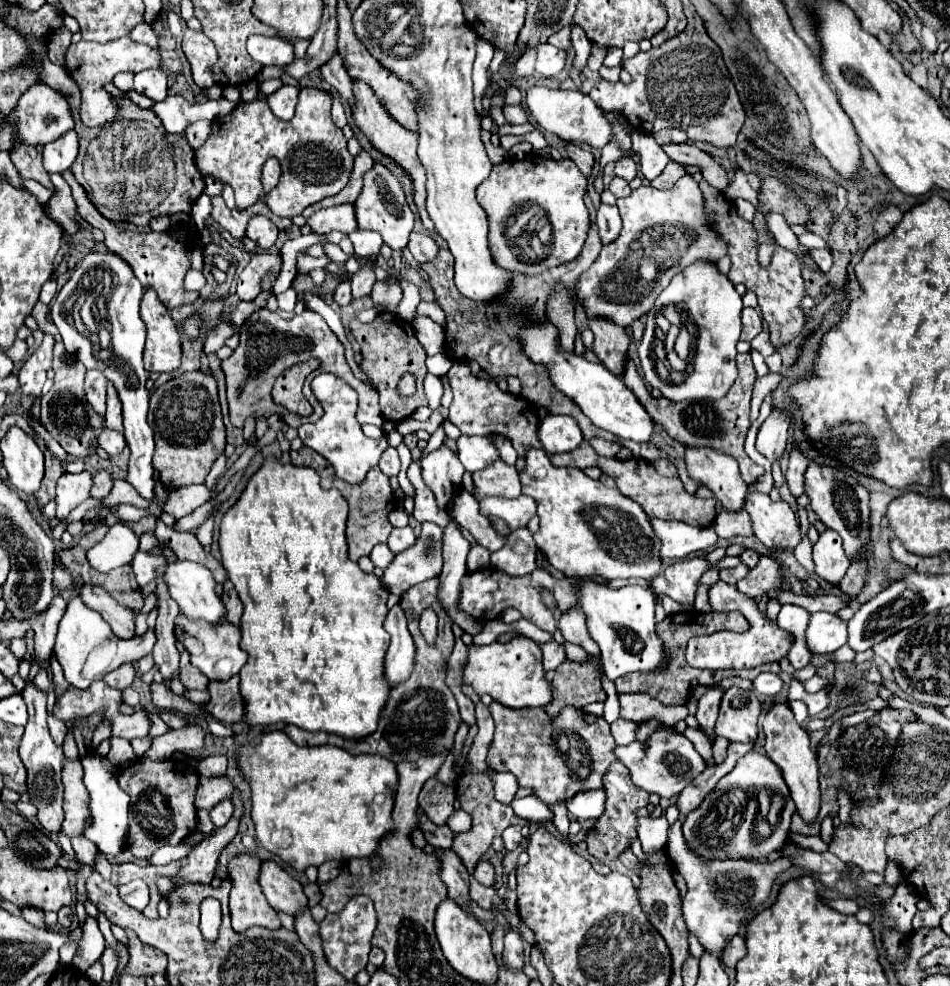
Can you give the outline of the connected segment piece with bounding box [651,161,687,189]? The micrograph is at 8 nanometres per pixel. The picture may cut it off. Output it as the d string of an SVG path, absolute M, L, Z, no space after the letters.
M669 161L667 167L663 169L663 173L661 173L657 179L651 181L651 185L653 185L655 189L669 189L669 187L673 187L673 185L677 183L677 179L681 179L683 175L687 175L685 167L679 165L679 163L675 163L675 161Z

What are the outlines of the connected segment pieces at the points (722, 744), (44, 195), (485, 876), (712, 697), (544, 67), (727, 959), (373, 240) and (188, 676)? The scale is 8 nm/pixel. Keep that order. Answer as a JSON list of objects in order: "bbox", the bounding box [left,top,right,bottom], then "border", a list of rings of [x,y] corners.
[{"bbox":[713,737,729,763],"border":[[[717,737],[717,739],[713,741],[713,761],[715,761],[715,763],[721,763],[721,761],[725,759],[725,755],[727,755],[727,745],[729,745],[729,741],[727,741],[727,739],[721,739],[721,737]]]},{"bbox":[23,179,51,205],"border":[[[23,179],[23,187],[25,187],[29,193],[33,193],[39,203],[43,201],[41,205],[45,205],[45,201],[49,201],[49,197],[51,197],[51,191],[49,191],[47,187],[43,187],[43,185],[33,185],[33,183],[29,183],[29,179]]]},{"bbox":[473,861,495,885],"border":[[[479,861],[475,867],[473,877],[481,883],[481,885],[493,885],[495,883],[495,875],[493,875],[493,865],[487,861]]]},{"bbox":[697,685,725,733],"border":[[[711,685],[707,687],[707,691],[701,695],[699,699],[699,705],[697,705],[697,721],[709,731],[713,733],[713,723],[717,719],[717,713],[719,713],[719,703],[721,703],[721,697],[723,697],[725,689],[723,687],[717,687],[717,685]]]},{"bbox":[535,43,567,77],"border":[[[549,43],[539,45],[539,55],[537,55],[537,65],[535,71],[543,77],[559,77],[559,73],[563,71],[567,61],[567,51],[565,49],[557,49]]]},{"bbox":[721,935,745,967],"border":[[[735,935],[723,949],[723,955],[721,955],[721,961],[725,967],[735,967],[737,959],[741,959],[745,955],[745,945],[743,945],[743,937],[741,935]]]},{"bbox":[349,229,383,257],"border":[[[357,229],[357,231],[349,233],[349,239],[351,239],[351,243],[355,247],[355,253],[359,257],[377,257],[379,251],[381,251],[381,245],[383,245],[381,235],[375,233],[375,231]]]},{"bbox":[181,665,209,691],"border":[[[187,665],[185,669],[181,669],[181,683],[187,689],[201,689],[201,691],[205,691],[207,685],[209,685],[209,679],[201,671],[197,671],[193,665]]]}]

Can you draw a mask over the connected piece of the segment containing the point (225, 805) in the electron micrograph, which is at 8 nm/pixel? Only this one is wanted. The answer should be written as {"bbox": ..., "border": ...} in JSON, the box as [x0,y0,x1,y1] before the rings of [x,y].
{"bbox":[211,799,233,829],"border":[[[225,799],[225,801],[221,801],[217,807],[213,807],[213,811],[211,811],[211,821],[213,821],[213,825],[219,829],[219,827],[227,825],[227,821],[231,819],[231,815],[233,815],[233,803],[229,803],[229,799]]]}

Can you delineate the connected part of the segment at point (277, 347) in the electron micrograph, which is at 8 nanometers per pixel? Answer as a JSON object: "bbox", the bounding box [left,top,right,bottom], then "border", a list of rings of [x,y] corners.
{"bbox":[221,307,385,427],"border":[[[267,307],[255,311],[245,325],[239,331],[241,341],[239,347],[235,349],[235,353],[225,359],[221,363],[223,373],[227,377],[227,401],[229,401],[229,415],[231,415],[231,423],[235,427],[243,427],[243,421],[249,415],[261,415],[261,409],[271,409],[271,413],[279,413],[283,415],[285,423],[289,423],[291,427],[299,427],[305,423],[315,423],[324,414],[323,408],[315,398],[311,391],[311,381],[317,374],[310,374],[305,380],[303,393],[313,407],[313,413],[307,417],[297,417],[293,413],[289,413],[285,407],[273,403],[273,383],[275,379],[291,365],[307,361],[307,359],[319,359],[321,367],[319,371],[324,373],[333,373],[333,375],[343,378],[346,383],[358,393],[358,409],[356,412],[357,421],[363,424],[373,424],[381,427],[385,422],[381,409],[379,409],[379,393],[365,381],[355,379],[351,367],[345,361],[345,347],[343,343],[337,339],[337,335],[329,329],[329,325],[325,323],[325,319],[317,313],[305,311],[293,319],[281,319],[275,311],[269,311]]]}

